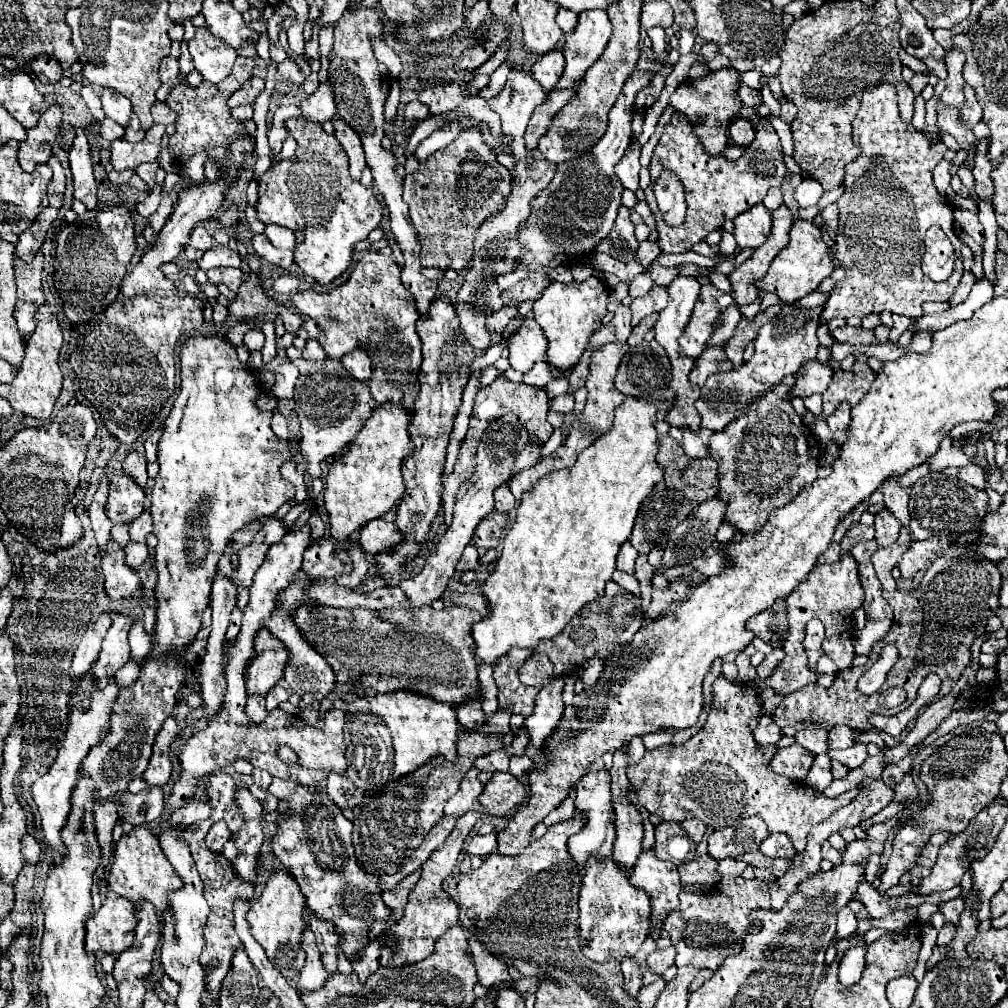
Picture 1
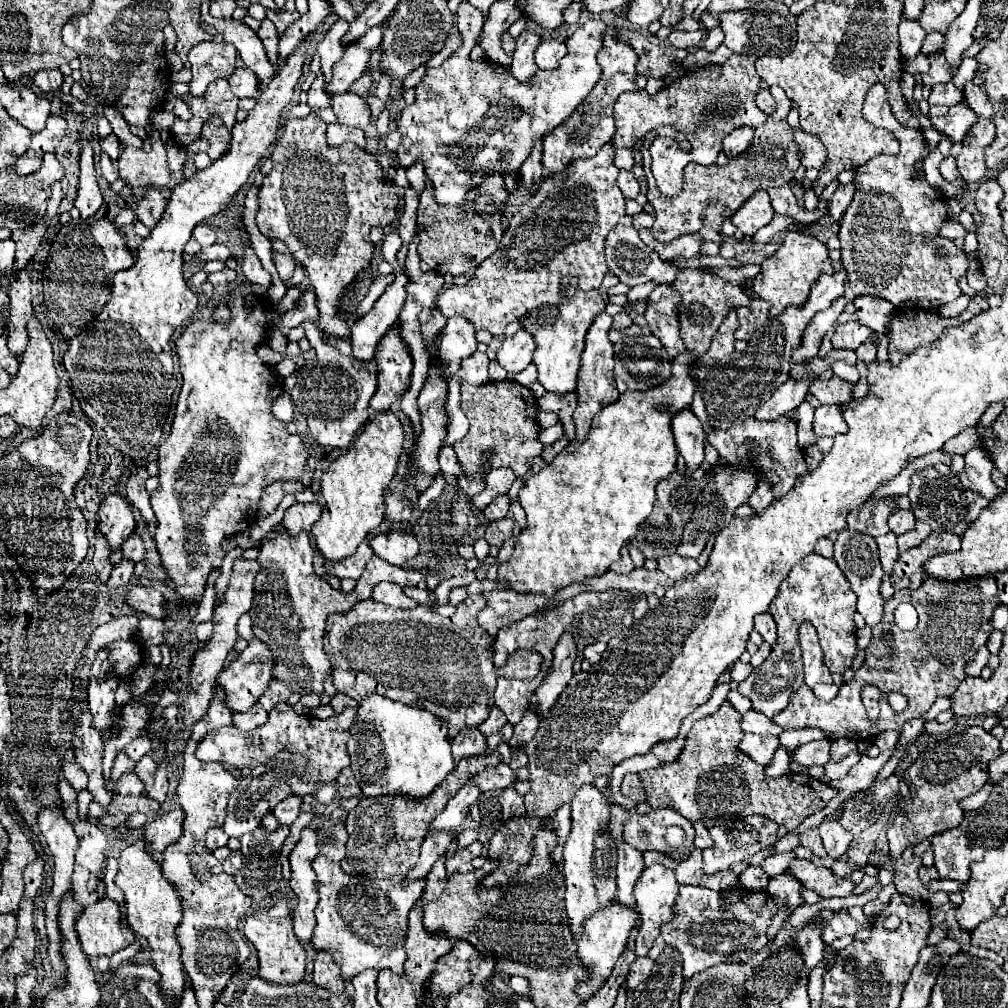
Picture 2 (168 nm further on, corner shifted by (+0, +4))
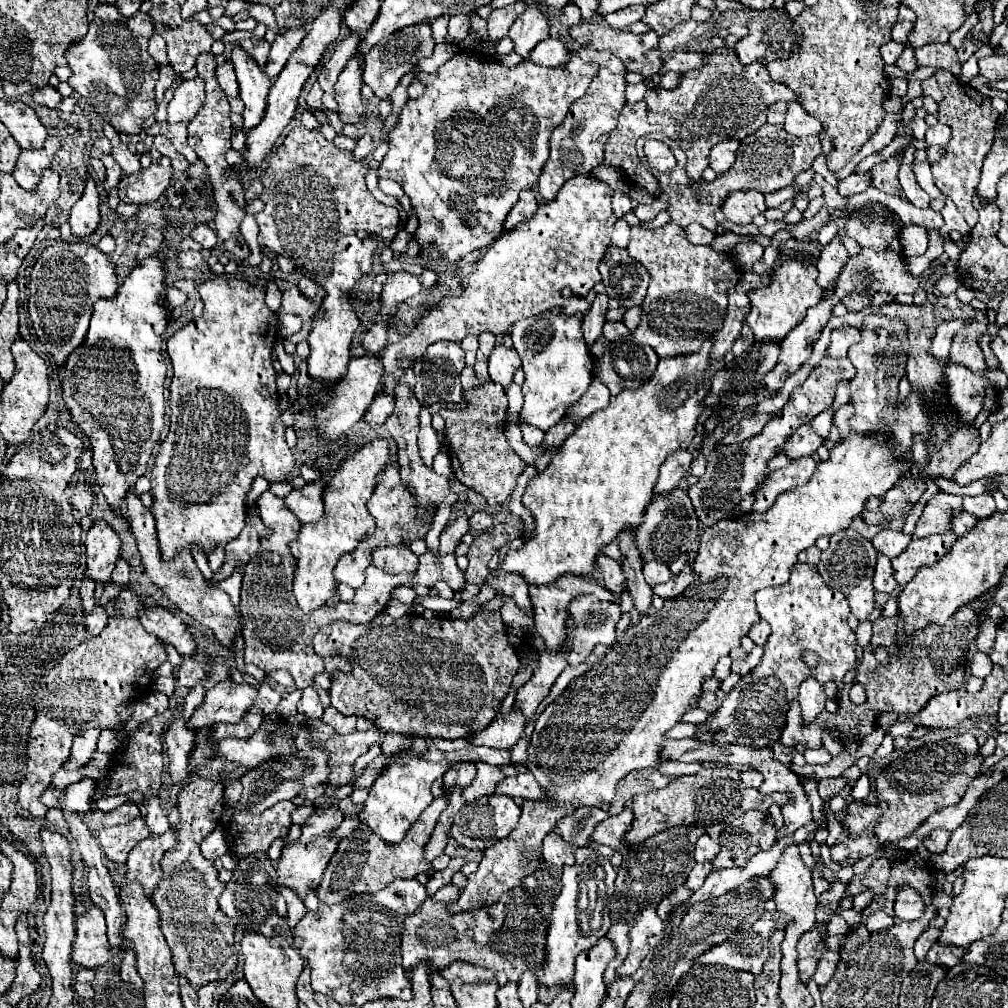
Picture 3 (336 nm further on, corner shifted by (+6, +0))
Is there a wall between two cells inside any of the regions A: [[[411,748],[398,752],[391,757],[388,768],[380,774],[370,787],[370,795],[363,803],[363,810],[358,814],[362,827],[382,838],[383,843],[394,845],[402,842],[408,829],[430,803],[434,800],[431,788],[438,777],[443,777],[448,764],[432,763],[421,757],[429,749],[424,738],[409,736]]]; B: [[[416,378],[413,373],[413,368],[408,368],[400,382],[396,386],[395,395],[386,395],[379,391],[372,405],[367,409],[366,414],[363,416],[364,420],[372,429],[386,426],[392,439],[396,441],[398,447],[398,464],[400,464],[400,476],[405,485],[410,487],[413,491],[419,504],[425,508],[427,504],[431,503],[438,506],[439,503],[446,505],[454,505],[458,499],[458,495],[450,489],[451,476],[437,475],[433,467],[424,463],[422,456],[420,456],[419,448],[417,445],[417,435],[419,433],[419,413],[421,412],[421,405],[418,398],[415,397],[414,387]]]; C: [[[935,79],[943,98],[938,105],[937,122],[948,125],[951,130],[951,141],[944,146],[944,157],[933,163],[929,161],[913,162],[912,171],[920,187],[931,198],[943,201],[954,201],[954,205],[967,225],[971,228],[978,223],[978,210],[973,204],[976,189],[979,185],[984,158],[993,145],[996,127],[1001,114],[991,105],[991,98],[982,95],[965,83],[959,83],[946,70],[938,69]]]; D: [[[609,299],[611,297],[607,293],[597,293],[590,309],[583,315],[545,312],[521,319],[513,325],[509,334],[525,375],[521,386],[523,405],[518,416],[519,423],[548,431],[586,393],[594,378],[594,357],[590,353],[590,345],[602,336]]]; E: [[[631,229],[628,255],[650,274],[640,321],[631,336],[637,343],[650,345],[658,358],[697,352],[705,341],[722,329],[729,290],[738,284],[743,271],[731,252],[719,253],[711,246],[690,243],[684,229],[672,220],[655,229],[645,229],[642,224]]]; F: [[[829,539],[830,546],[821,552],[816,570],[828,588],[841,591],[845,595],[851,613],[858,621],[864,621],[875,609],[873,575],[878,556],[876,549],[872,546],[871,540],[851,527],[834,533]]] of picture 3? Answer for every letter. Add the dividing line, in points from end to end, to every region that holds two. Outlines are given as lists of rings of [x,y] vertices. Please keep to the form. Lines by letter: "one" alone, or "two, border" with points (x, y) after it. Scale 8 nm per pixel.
A: one
B: two, border (394, 396), (393, 409), (385, 420), (385, 424)
C: two, border (931, 163), (930, 170), (933, 183), (950, 198)
D: two, border (582, 315), (580, 320), (581, 331), (583, 339), (589, 345)
E: one
F: one

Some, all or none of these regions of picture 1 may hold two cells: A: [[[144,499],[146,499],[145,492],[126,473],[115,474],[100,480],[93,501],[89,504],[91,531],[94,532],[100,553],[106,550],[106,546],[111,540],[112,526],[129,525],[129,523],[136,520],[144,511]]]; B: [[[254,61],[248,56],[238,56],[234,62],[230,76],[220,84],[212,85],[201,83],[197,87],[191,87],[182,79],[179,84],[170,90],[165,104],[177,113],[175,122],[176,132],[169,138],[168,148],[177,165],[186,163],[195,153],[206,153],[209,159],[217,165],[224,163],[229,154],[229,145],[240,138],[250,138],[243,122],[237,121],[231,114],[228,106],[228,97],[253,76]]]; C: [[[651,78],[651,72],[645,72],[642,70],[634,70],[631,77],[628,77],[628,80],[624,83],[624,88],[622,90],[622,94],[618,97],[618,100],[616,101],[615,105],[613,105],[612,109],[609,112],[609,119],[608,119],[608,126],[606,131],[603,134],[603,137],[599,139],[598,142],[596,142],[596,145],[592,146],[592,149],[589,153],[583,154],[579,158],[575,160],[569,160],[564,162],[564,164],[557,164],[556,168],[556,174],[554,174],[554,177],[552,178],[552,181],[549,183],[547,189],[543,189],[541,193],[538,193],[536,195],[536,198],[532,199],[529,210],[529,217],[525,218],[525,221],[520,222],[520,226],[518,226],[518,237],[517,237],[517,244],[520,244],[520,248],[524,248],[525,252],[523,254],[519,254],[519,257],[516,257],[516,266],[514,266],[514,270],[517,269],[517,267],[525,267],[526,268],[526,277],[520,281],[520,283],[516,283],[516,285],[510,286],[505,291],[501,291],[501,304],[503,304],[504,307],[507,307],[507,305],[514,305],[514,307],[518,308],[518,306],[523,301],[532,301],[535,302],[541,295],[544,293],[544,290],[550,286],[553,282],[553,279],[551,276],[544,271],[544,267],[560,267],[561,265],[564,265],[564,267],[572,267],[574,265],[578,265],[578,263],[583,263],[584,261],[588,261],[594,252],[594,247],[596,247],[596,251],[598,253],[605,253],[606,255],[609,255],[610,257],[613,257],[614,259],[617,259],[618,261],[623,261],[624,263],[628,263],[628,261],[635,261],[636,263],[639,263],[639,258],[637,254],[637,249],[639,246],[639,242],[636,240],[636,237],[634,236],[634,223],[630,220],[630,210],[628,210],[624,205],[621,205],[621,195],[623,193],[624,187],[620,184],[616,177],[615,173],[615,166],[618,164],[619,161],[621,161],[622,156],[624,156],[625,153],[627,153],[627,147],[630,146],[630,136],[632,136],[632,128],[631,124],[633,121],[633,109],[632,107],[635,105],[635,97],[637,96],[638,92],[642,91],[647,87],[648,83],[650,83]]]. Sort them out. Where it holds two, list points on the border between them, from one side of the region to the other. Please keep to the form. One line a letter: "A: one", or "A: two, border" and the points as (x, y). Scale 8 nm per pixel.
A: two, border (108, 477), (108, 494), (104, 501), (103, 510), (113, 524)
B: one
C: two, border (621, 205), (618, 208), (609, 232), (595, 246)

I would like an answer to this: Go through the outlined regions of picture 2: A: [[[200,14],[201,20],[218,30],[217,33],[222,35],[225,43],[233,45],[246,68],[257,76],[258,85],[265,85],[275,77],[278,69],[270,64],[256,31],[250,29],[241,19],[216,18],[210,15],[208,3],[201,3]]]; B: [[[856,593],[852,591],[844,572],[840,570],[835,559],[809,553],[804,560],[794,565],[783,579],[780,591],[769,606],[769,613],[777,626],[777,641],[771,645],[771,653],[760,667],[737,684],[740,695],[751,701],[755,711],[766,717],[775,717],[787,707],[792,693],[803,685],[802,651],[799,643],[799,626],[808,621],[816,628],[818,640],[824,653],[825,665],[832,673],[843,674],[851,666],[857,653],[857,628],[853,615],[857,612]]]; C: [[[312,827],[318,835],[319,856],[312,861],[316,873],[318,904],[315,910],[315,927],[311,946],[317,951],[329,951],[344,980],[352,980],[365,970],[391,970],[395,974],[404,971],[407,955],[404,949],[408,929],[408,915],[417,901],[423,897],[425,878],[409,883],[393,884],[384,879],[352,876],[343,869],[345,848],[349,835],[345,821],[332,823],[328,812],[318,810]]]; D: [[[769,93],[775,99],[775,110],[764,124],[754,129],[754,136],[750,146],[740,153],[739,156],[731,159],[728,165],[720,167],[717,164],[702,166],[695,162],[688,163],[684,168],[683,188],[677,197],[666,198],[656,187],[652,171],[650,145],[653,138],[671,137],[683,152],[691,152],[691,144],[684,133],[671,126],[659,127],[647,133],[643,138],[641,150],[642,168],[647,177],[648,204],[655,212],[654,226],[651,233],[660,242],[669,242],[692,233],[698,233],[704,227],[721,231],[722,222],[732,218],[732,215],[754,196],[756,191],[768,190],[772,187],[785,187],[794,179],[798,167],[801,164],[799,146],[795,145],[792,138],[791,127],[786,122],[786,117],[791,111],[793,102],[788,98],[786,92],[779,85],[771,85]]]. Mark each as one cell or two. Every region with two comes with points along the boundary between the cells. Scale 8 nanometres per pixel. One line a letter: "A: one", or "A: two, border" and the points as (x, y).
A: one
B: one
C: one
D: one

